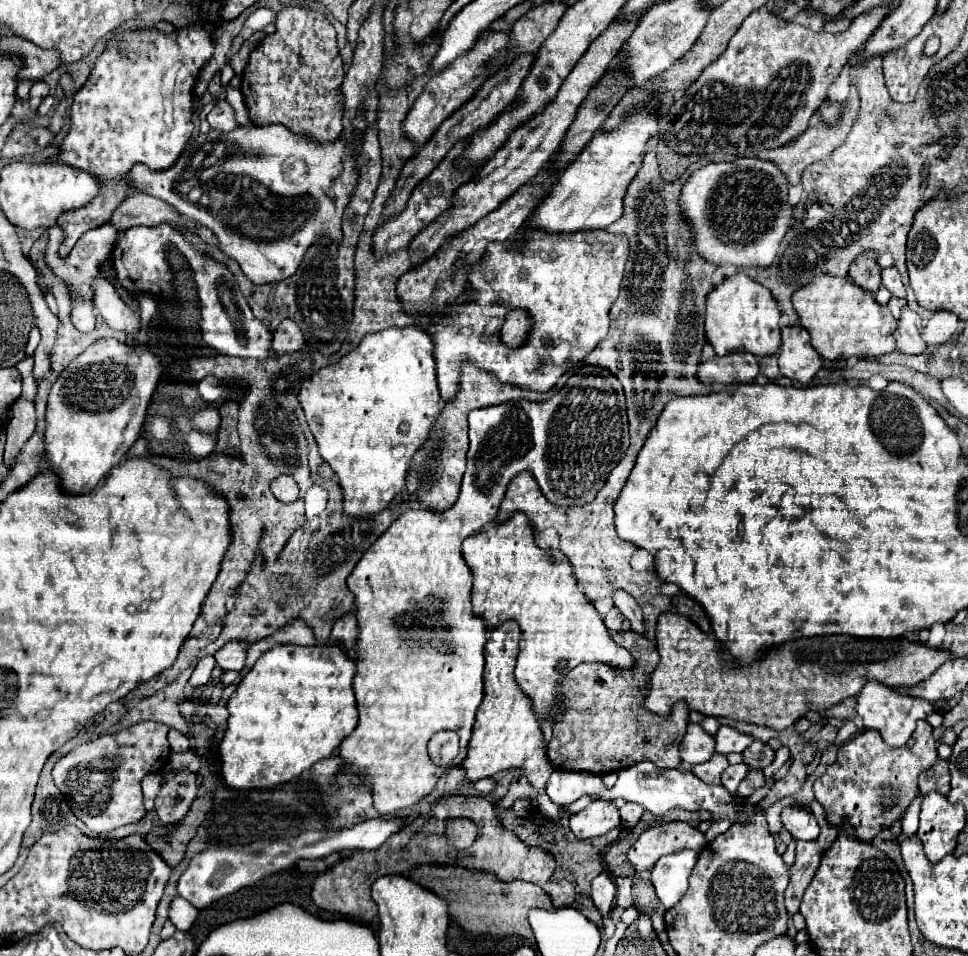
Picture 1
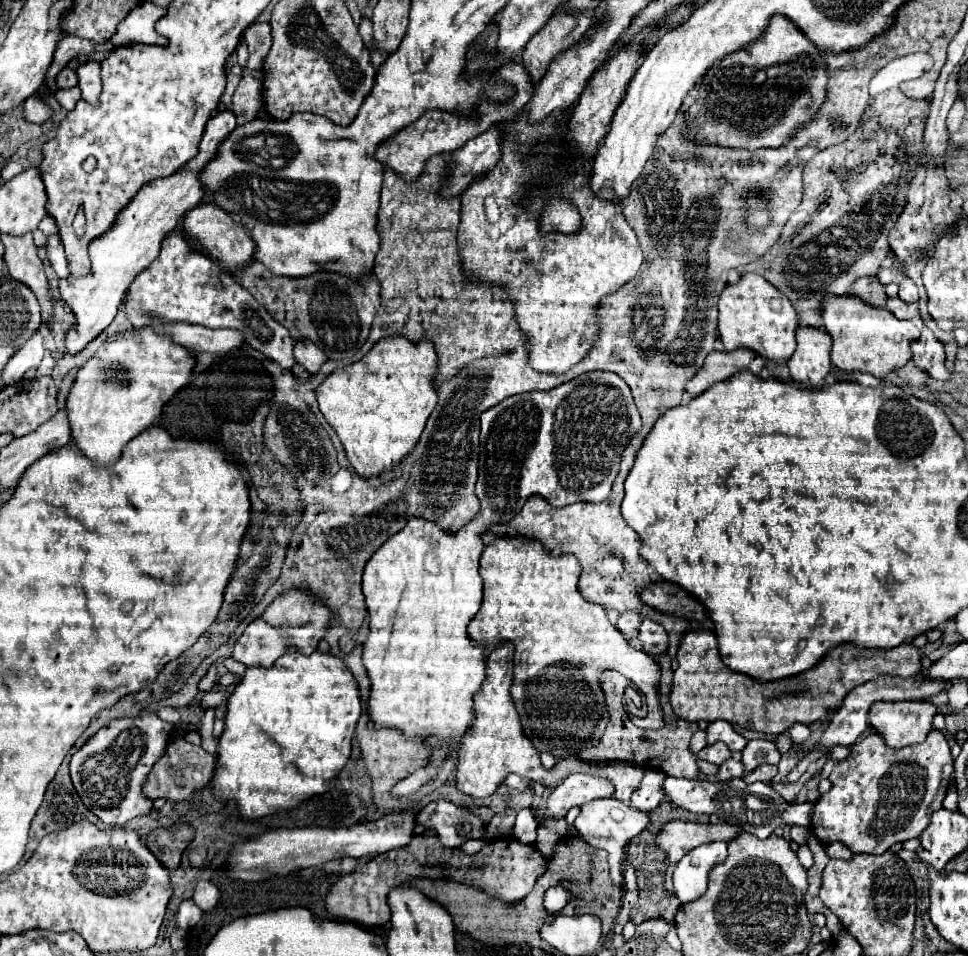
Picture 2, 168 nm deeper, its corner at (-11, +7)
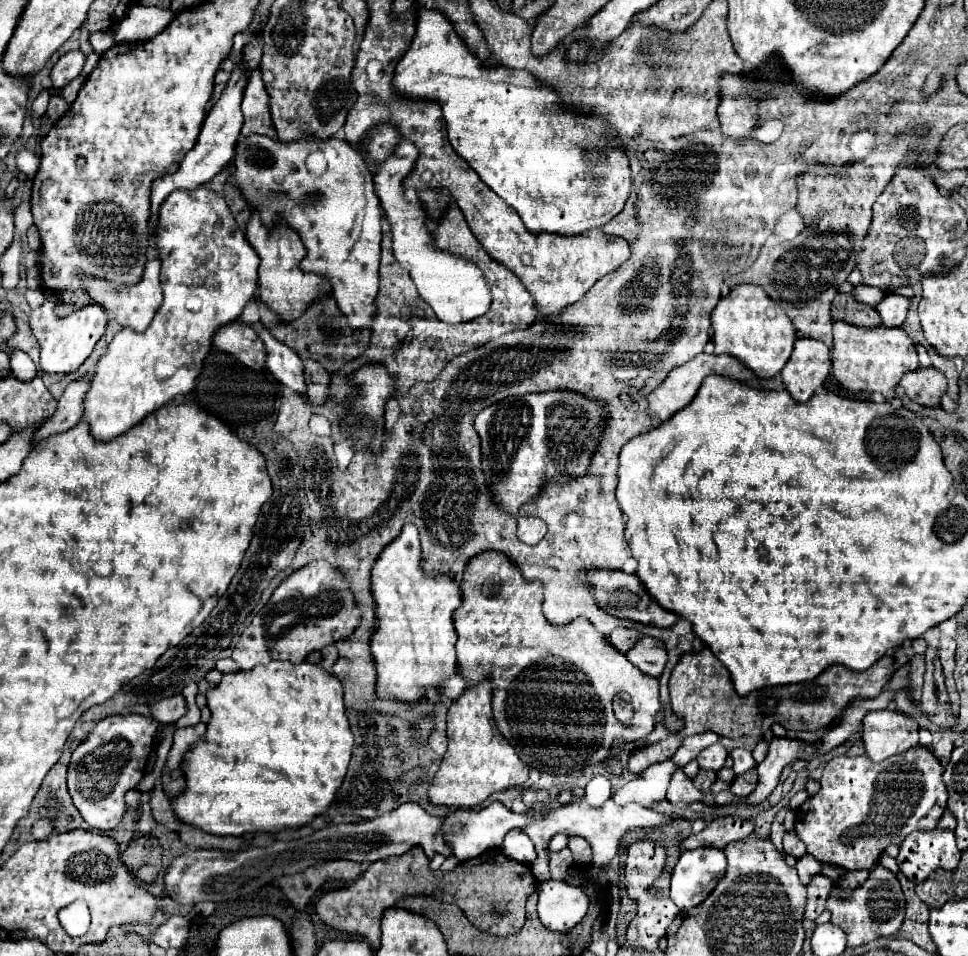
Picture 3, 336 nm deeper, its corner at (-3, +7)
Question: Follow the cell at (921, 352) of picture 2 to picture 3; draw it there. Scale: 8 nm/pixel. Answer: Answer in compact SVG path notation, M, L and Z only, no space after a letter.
M917 368L901 378L901 386L909 398L923 406L939 406L939 398L947 388L947 378L937 368Z

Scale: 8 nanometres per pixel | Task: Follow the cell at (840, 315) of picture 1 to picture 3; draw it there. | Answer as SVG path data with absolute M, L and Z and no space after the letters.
M845 320L833 322L833 348L831 348L833 376L851 392L879 392L891 398L897 382L909 370L919 368L917 350L903 328L863 328Z

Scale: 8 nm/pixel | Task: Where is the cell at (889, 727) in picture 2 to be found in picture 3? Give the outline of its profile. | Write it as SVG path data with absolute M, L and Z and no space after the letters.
M873 710L863 718L861 740L873 762L881 762L893 754L913 748L919 738L919 724L899 710Z

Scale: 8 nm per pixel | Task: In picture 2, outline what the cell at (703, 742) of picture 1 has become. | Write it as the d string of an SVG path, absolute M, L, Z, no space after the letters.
M717 742L717 744L713 744L713 746L705 746L705 748L697 754L697 758L721 766L725 760L731 758L731 750L729 750L723 742Z

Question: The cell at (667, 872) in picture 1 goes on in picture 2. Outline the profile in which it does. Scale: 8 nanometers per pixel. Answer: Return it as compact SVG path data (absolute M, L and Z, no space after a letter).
M715 842L715 844L703 844L701 848L695 848L693 852L687 852L673 874L675 892L681 900L681 904L693 902L707 890L709 872L715 864L723 862L727 858L727 842Z

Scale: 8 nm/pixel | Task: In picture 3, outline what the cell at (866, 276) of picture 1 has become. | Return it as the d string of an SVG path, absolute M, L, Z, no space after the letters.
M837 292L835 300L833 300L831 316L833 316L833 320L847 320L849 324L859 324L865 328L873 328L873 326L881 324L879 312L869 304L857 302L853 292L849 292L849 294Z

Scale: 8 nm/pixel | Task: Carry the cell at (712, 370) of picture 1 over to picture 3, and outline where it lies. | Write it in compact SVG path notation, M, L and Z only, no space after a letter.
M697 354L693 360L689 360L687 364L683 364L683 366L679 366L679 368L675 368L667 378L665 378L665 382L655 390L655 392L651 392L651 396L649 396L649 412L651 412L651 416L655 416L655 418L659 418L659 420L667 420L667 418L671 418L677 410L681 410L683 406L687 406L691 400L693 400L693 396L697 394L697 390L699 390L699 386L701 386L701 382L703 382L703 378L707 378L709 374L723 374L723 376L729 376L729 378L735 378L735 380L741 380L741 382L747 382L747 380L751 380L751 376L753 376L753 372L751 370L747 370L747 366L745 364L741 364L737 358L733 358L733 356L725 356L725 354Z

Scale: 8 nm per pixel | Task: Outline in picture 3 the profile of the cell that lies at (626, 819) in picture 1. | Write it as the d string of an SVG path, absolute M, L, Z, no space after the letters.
M673 758L651 764L637 778L633 778L625 786L621 786L613 794L613 802L619 804L619 806L635 802L635 804L653 808L655 804L665 800L667 784L669 784L669 778L675 770L677 770L677 764L673 762Z

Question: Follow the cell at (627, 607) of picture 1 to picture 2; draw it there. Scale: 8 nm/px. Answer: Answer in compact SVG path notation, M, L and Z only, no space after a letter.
M643 618L639 636L637 636L637 644L641 646L641 652L649 654L649 656L659 656L667 652L669 640L667 640L667 632L661 628L661 624L655 624L649 618Z

